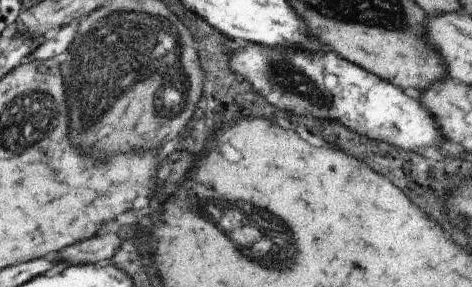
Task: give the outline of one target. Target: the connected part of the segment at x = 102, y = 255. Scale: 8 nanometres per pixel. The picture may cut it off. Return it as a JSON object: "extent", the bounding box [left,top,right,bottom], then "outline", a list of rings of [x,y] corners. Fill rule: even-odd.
{"extent":[58,235,120,270],"outline":[[[108,235],[108,237],[94,237],[94,239],[86,239],[86,241],[78,241],[74,245],[70,245],[68,249],[64,249],[62,253],[58,253],[60,257],[59,270],[66,266],[98,264],[98,261],[108,261],[114,251],[120,245],[120,237],[118,235]]]}

